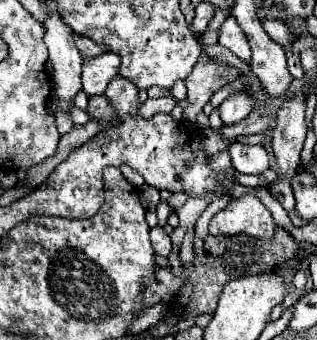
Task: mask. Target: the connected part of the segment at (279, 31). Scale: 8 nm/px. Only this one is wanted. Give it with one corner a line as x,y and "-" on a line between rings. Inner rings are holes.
262,19
262,27
270,35
270,39
280,43
280,45
286,45
286,43
294,41
294,37
288,33
286,25
282,21
278,21
278,19

